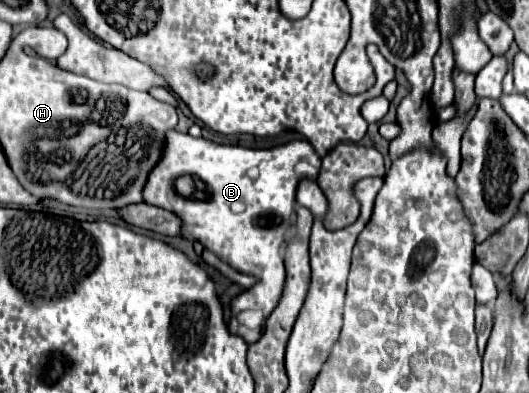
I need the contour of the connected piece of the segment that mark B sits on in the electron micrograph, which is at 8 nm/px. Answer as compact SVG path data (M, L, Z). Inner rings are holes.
M171 130L171 134L167 134L167 146L163 146L163 154L159 162L153 166L151 178L147 178L147 186L143 186L143 202L169 210L183 222L181 238L201 242L207 250L223 258L223 262L227 262L237 272L257 278L255 286L247 288L245 292L241 292L231 300L229 332L242 337L248 344L256 342L261 337L266 317L281 298L281 290L285 282L283 246L285 246L285 232L295 222L295 216L293 216L295 188L301 178L315 178L319 172L319 166L321 166L321 158L317 156L317 152L307 140L293 140L269 150L253 150L253 148L241 148L231 144L215 144L205 138L193 138L189 134ZM181 178L193 180L195 190L191 192L179 190L177 180Z

